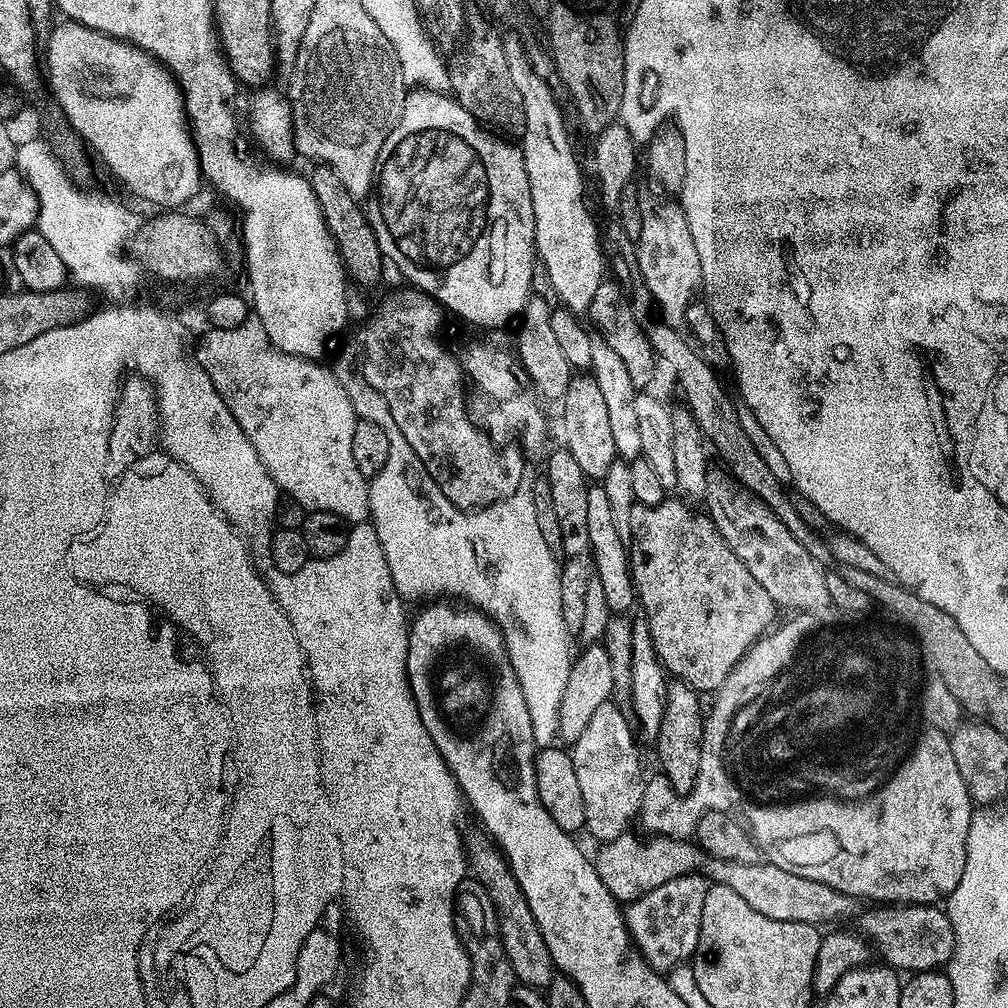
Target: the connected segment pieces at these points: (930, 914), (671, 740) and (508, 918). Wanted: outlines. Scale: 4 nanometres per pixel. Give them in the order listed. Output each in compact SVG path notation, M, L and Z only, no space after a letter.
M901 904L871 908L874 909L870 912L865 911L859 917L858 932L870 942L887 967L900 974L934 972L943 969L951 960L956 939L954 926L950 926L948 913L943 907L930 904Z
M673 683L666 693L664 701L664 717L660 733L656 736L654 747L660 759L660 768L664 771L667 787L684 796L692 791L698 778L698 762L700 761L700 743L704 729L705 713L700 712L701 697L685 684Z
M487 839L469 843L466 848L466 864L476 875L475 883L486 893L491 907L494 909L500 930L500 941L504 947L504 956L513 977L523 987L537 990L547 989L554 975L554 965L550 958L550 950L538 930L538 922L534 922L534 914L530 914L530 906L518 886L508 862L503 855Z

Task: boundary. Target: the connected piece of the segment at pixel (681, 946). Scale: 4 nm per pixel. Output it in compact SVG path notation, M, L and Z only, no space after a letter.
M703 875L680 876L656 887L625 909L625 924L632 941L643 959L656 972L666 974L695 955L708 889L707 879Z

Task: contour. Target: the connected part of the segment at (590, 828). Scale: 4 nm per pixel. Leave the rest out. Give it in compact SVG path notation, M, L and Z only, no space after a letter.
M613 703L598 706L582 730L582 738L571 745L570 755L574 766L574 778L582 792L584 828L599 842L609 842L625 835L639 817L640 803L645 781L640 780L640 760L637 753L627 747L629 737L620 732L626 720Z

